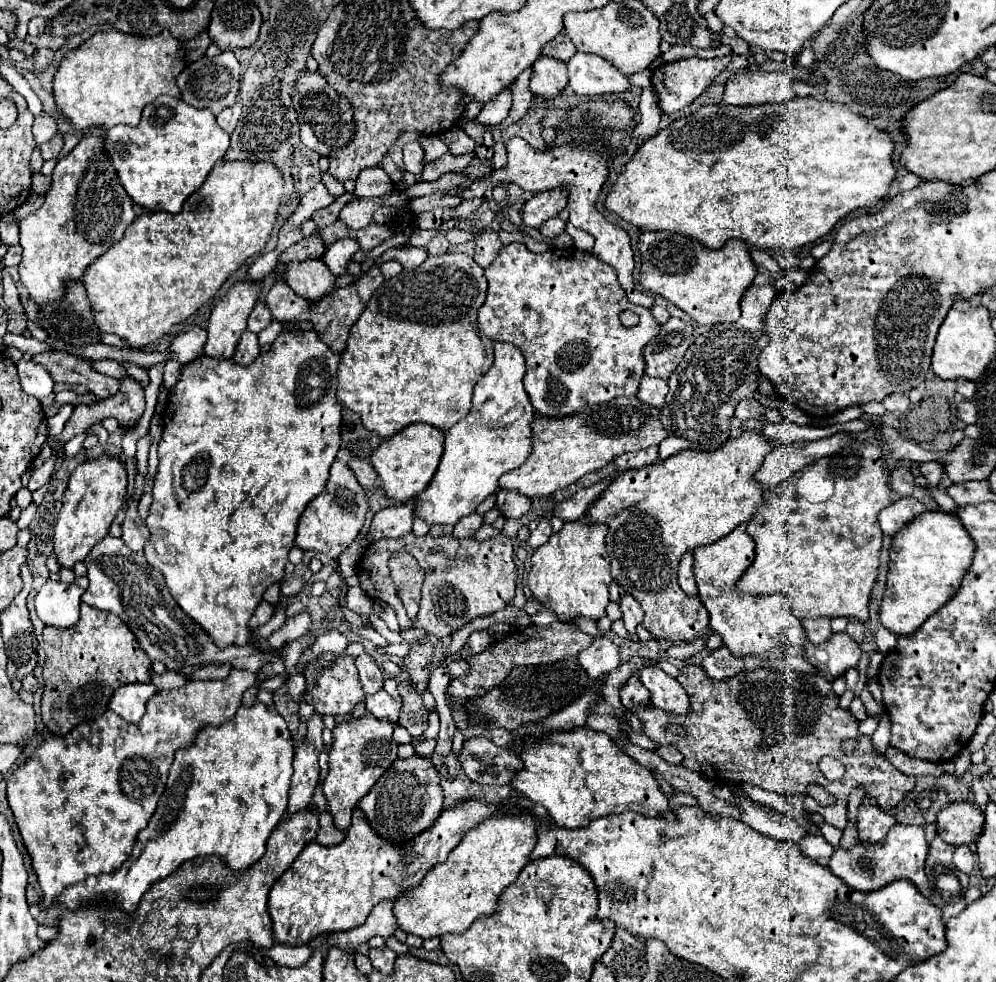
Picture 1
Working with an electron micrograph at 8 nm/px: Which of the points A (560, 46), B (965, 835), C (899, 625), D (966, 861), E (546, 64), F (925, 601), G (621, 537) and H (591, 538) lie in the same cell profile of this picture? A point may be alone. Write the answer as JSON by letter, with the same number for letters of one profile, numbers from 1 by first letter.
{"A":1,"B":2,"C":3,"D":4,"E":5,"F":3,"G":6,"H":7}

